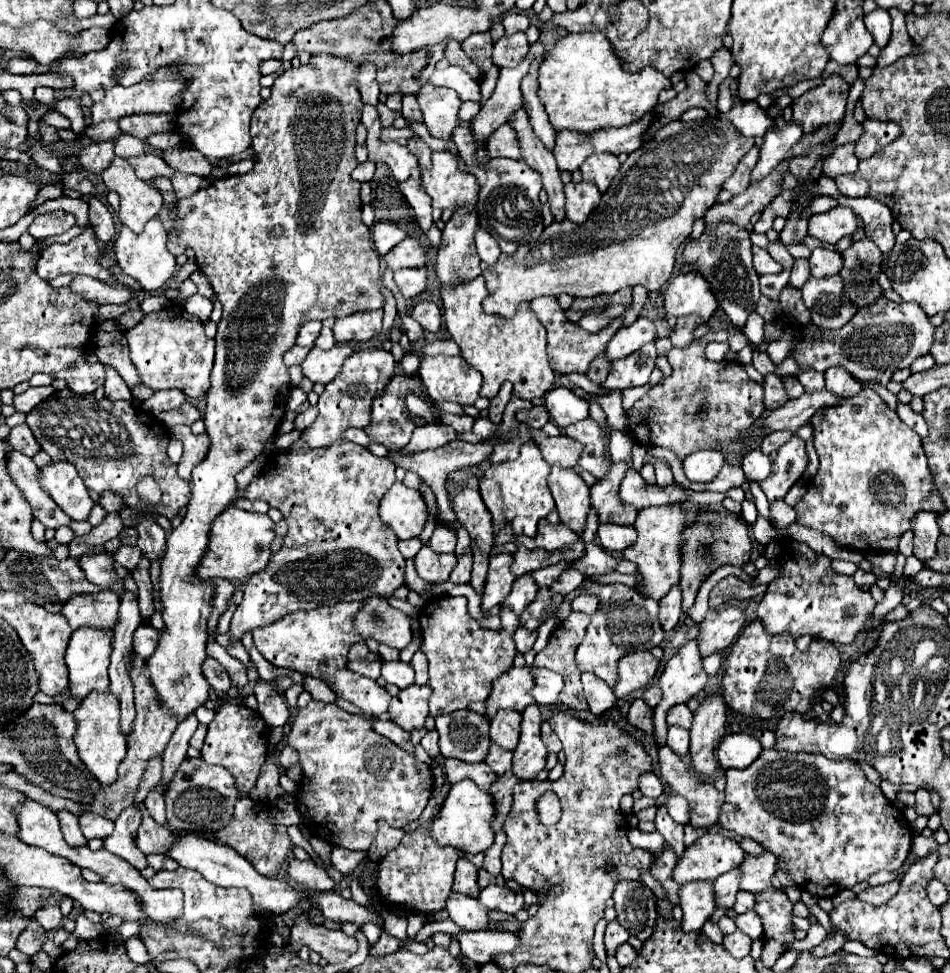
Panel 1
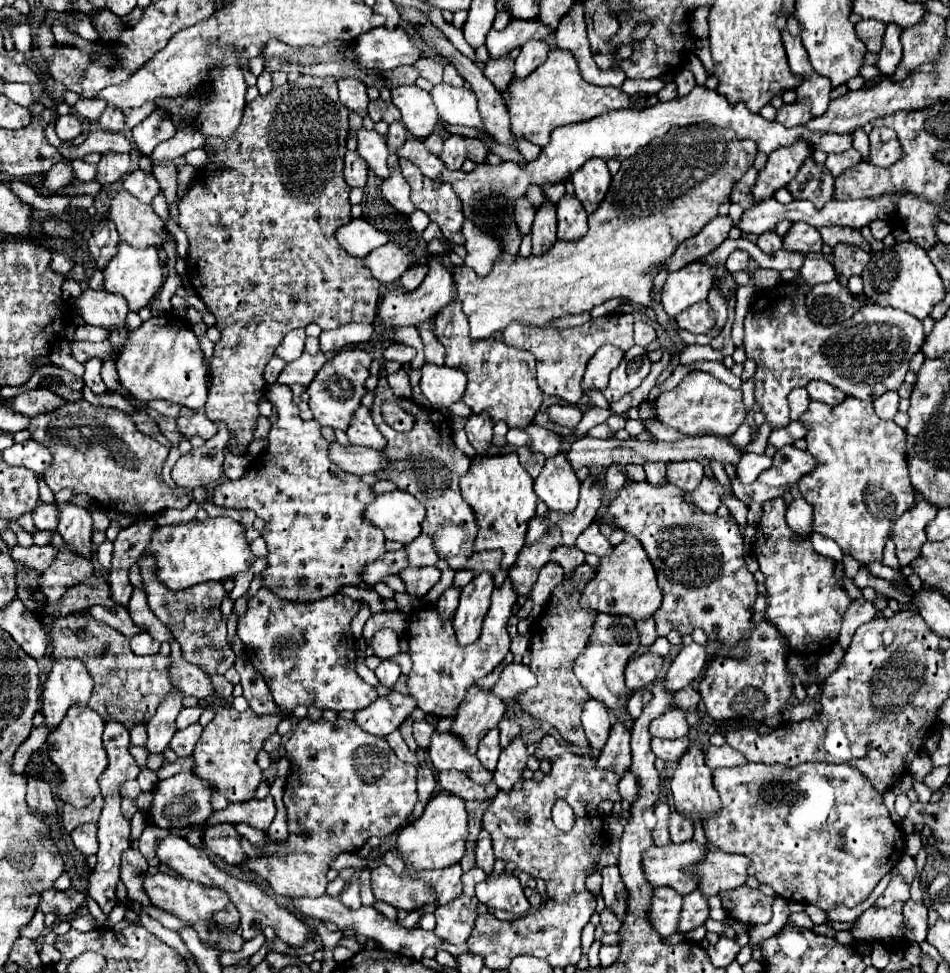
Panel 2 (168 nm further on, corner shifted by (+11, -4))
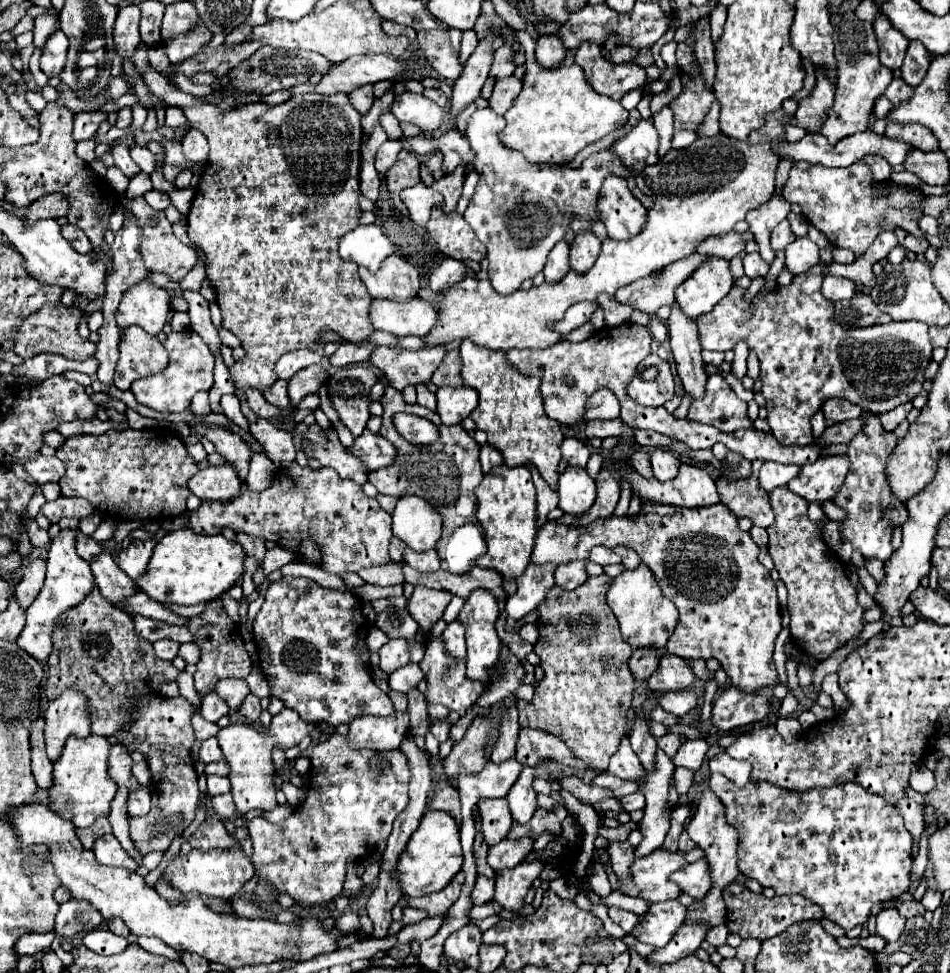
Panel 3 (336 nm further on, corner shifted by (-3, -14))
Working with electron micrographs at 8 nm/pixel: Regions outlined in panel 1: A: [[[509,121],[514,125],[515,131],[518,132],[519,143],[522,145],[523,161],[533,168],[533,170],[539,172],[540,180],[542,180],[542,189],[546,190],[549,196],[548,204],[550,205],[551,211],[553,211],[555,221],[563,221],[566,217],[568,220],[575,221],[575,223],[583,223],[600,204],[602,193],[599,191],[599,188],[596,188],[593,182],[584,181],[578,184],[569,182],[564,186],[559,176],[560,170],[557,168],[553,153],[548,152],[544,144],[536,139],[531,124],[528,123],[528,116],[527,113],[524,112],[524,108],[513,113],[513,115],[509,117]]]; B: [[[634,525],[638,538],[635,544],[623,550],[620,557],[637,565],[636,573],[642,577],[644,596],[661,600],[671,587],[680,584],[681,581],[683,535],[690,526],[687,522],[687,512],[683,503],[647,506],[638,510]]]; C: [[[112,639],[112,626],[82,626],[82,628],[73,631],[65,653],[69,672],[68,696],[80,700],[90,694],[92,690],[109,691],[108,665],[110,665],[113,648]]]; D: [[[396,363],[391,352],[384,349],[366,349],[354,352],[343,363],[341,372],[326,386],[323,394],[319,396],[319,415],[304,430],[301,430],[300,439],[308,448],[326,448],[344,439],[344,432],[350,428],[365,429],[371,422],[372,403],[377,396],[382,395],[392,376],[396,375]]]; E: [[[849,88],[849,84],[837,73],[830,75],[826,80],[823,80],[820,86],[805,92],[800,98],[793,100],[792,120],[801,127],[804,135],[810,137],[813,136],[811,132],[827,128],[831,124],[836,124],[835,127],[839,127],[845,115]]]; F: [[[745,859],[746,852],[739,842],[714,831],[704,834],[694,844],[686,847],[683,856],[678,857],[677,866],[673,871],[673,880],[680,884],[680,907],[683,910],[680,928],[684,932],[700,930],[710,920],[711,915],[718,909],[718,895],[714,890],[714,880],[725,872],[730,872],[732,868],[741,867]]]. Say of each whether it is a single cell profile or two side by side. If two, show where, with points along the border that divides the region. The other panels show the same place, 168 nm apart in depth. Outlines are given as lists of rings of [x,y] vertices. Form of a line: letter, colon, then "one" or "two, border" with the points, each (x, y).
A: two, border (564, 186), (563, 194), (565, 200), (563, 210), (566, 216)
B: one
C: one
D: one
E: one
F: two, border (713, 881), (710, 879), (699, 879), (680, 885)

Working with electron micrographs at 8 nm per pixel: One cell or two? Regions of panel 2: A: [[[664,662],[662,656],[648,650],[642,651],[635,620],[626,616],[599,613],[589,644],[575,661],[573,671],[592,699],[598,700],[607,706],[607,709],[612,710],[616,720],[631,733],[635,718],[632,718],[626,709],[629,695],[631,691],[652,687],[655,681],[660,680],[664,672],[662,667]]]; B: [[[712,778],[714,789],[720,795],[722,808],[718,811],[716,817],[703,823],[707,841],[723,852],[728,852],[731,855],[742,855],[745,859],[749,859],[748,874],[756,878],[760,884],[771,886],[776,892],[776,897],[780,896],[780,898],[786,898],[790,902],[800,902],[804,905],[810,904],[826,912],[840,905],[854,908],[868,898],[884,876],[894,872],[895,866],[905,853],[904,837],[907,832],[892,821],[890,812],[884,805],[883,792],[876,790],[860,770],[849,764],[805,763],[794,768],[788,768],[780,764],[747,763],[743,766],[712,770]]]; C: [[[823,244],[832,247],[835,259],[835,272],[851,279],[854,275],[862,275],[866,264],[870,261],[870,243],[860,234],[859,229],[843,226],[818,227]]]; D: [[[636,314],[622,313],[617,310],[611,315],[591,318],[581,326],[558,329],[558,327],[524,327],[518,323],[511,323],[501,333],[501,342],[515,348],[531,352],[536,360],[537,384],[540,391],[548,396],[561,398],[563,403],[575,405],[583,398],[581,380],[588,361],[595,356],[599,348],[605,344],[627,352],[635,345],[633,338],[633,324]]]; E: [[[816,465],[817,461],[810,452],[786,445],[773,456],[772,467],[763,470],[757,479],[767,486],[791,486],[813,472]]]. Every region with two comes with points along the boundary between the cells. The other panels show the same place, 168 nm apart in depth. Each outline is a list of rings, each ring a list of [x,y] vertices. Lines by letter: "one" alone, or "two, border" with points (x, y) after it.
A: two, border (642, 651), (638, 652), (624, 668), (624, 682), (631, 690)
B: one
C: two, border (832, 247), (838, 243), (846, 243), (860, 247), (868, 252)
D: one
E: one

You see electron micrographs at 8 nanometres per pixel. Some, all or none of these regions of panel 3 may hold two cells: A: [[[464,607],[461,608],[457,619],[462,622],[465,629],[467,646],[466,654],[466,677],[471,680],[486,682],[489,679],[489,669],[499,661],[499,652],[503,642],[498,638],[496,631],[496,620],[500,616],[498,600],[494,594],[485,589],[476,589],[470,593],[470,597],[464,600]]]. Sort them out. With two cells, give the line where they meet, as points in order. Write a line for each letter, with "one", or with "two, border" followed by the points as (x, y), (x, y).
A: one

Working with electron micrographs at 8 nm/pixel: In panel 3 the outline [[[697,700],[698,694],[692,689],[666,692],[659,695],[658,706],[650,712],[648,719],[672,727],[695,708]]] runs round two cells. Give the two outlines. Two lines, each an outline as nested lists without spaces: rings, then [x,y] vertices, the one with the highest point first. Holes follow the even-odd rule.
[[[692,689],[681,691],[670,691],[659,695],[658,705],[663,710],[675,714],[676,717],[684,717],[697,705],[698,694]]]
[[[656,706],[649,714],[648,719],[650,721],[660,723],[667,727],[672,727],[674,724],[679,723],[679,717],[676,717],[675,714],[671,714],[666,710],[662,709],[662,706]]]

